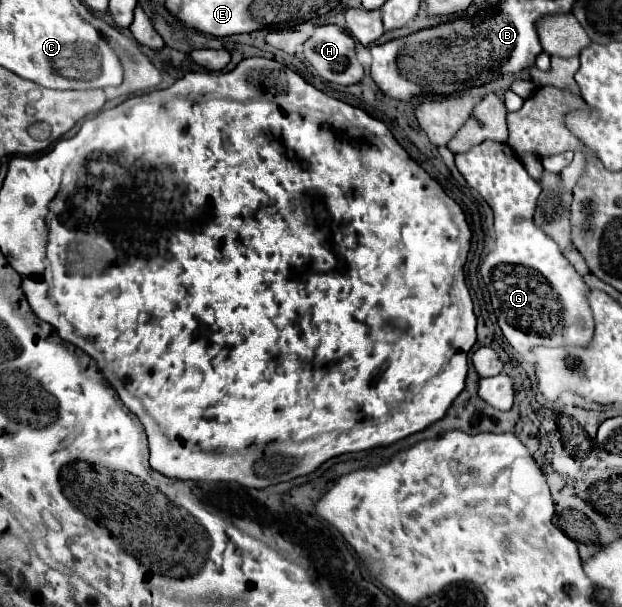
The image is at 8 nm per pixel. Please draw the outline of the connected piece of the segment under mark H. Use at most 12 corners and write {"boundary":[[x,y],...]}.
{"boundary":[[337,25],[317,27],[303,55],[331,83],[363,77],[355,39]]}

